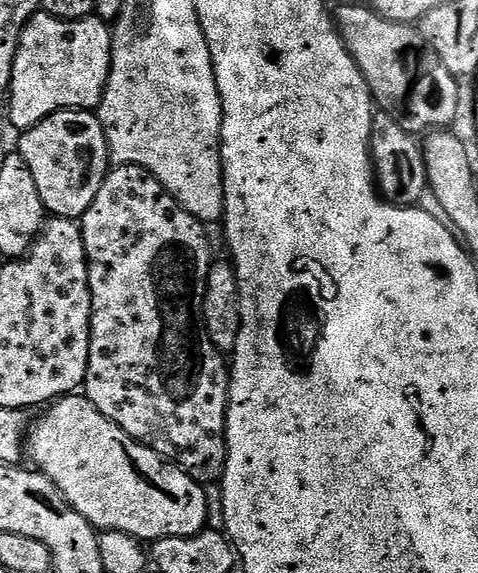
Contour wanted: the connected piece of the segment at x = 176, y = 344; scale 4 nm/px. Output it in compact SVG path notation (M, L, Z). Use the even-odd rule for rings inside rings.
M121 164L113 167L98 190L98 198L90 202L90 210L79 221L82 238L86 246L88 259L88 277L90 278L90 294L92 295L92 337L90 338L90 358L86 378L82 385L83 395L106 418L110 418L119 428L126 430L130 438L154 450L165 460L171 460L179 466L191 480L196 480L205 486L215 485L224 474L226 466L226 418L228 417L228 381L230 379L230 364L225 353L220 352L210 342L208 331L204 329L204 291L208 285L208 270L214 263L214 255L208 249L208 236L205 225L201 224L194 214L190 214L176 201L171 194L147 172L136 164Z

